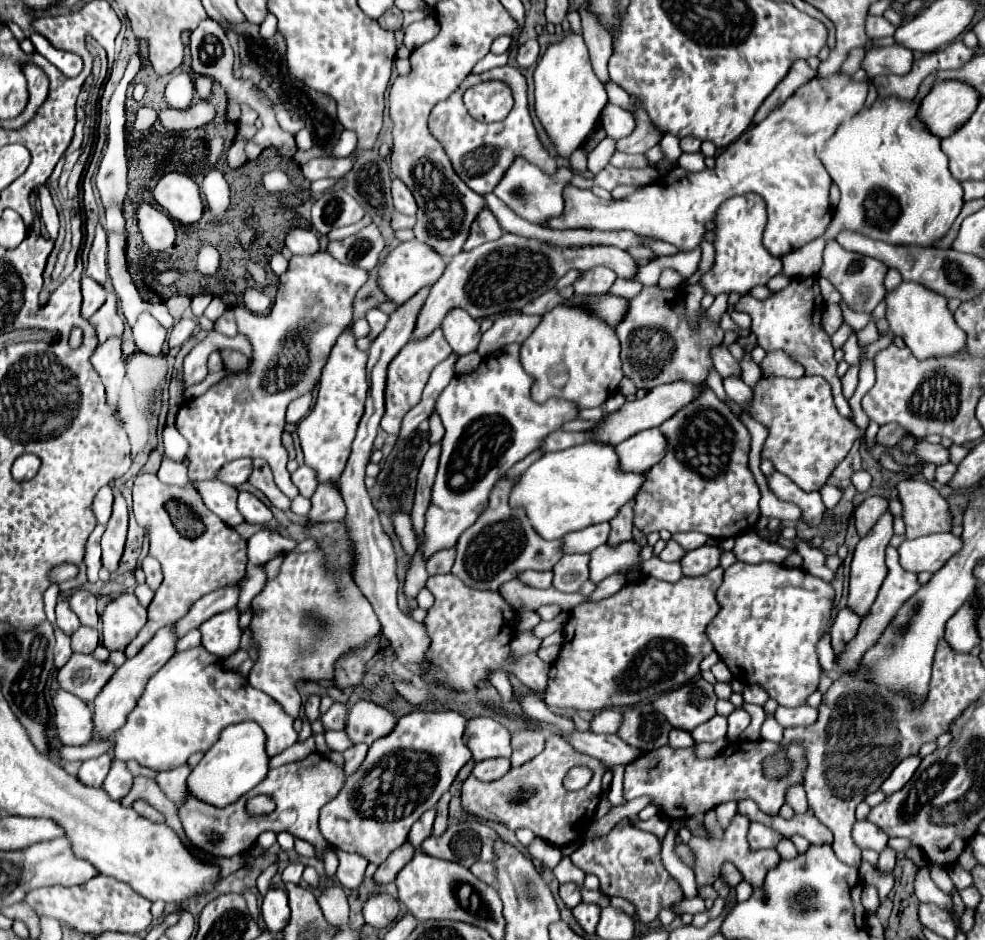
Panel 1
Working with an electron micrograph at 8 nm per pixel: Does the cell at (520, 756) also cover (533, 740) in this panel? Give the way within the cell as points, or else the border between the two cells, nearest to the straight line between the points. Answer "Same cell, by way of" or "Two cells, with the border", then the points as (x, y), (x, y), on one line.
Same cell, by way of (528, 750)

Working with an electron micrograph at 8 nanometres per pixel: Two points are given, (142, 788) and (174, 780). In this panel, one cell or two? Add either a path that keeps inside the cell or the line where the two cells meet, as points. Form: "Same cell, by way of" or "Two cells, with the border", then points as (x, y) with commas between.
Two cells, with the border (155, 780), (159, 784), (159, 787), (163, 790), (163, 793), (165, 793), (165, 795), (173, 803), (175, 803), (175, 805), (178, 808)

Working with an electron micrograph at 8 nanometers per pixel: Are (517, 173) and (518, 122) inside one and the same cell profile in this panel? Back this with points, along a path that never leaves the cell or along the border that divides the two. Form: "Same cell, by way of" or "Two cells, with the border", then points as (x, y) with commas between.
Two cells, with the border (493, 192), (505, 176), (507, 169), (513, 164), (516, 156), (527, 158), (531, 163), (538, 165), (548, 174), (555, 173), (559, 164)

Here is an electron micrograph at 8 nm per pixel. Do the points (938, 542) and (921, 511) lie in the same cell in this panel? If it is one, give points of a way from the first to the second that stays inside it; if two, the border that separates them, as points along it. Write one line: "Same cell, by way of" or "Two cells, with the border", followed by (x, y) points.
Two cells, with the border (905, 539), (913, 540), (917, 539), (917, 537), (932, 535), (933, 533), (952, 532)

